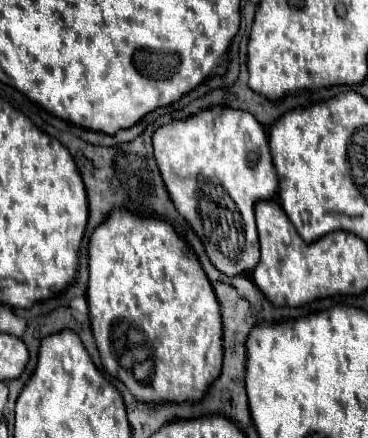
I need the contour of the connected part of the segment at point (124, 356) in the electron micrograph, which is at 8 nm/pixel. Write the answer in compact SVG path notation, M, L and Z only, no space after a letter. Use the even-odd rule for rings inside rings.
M126 208L112 210L108 218L92 232L90 244L88 244L88 310L90 310L90 322L92 322L92 334L96 348L100 352L102 364L106 372L112 378L120 378L128 390L138 398L146 402L186 402L186 400L200 400L208 386L212 384L214 378L218 378L220 368L222 368L222 318L220 318L220 308L214 296L214 290L210 286L208 276L204 276L204 270L200 268L200 262L196 260L194 252L186 246L186 240L172 228L156 218L146 218L138 216L134 212L128 212Z

